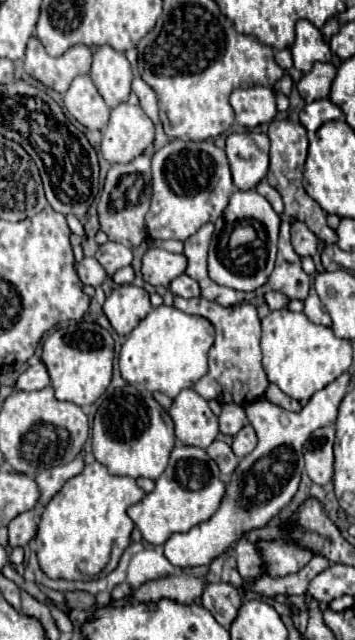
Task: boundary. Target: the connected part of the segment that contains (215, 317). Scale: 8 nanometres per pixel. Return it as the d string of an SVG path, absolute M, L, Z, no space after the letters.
M175 297L173 305L185 313L205 317L217 331L215 345L209 351L209 371L203 379L195 383L193 389L207 401L215 399L221 405L233 403L247 407L253 401L265 399L269 381L261 367L261 349L259 349L261 321L257 309L251 303L241 303L239 307L219 307L219 303L211 303L203 297L193 297L193 299Z

